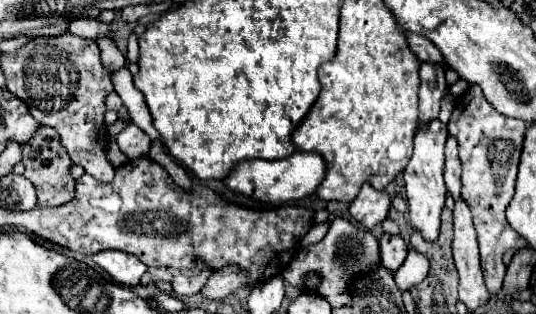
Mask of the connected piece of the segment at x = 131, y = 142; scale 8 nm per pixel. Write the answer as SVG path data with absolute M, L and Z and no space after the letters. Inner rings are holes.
M129 123L125 127L125 131L121 131L117 135L117 145L127 155L127 159L137 159L137 157L147 157L149 155L151 139L137 125Z

